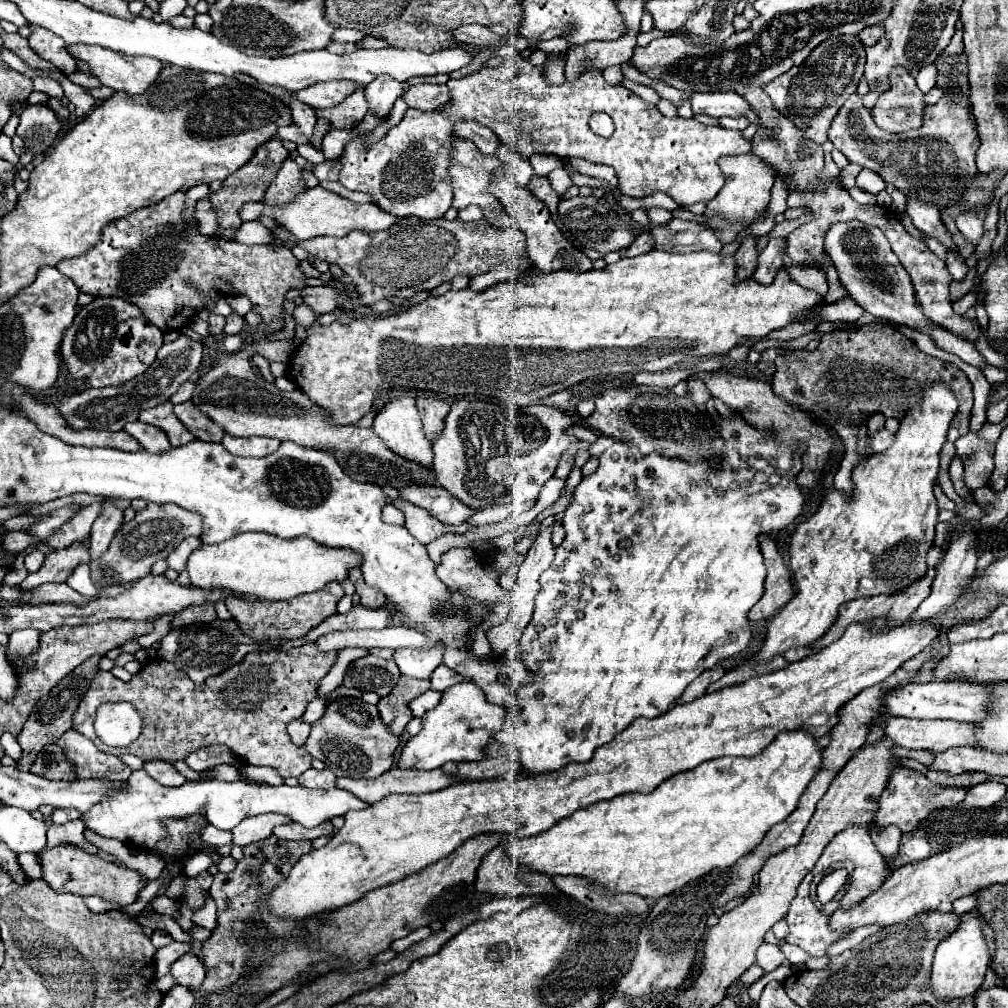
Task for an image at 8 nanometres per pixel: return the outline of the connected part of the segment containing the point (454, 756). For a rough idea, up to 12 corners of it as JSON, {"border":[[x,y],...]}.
{"border":[[476,683],[446,689],[396,767],[478,761],[504,707]]}

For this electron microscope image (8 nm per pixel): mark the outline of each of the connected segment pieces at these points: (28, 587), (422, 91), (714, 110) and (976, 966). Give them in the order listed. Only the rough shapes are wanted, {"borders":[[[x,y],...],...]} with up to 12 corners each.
{"borders":[[[86,541],[46,555],[44,565],[20,583],[32,591],[48,581],[66,581],[86,563]],[[418,83],[404,93],[422,111],[446,105],[448,87]],[[732,91],[692,93],[694,115],[746,117],[758,129],[758,113]],[[958,915],[936,947],[938,999],[974,995],[990,963],[984,919]]]}

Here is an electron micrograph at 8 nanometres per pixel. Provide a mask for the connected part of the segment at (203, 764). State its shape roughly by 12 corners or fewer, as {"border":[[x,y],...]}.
{"border":[[206,747],[186,757],[194,771],[220,763],[242,765],[226,747]]}

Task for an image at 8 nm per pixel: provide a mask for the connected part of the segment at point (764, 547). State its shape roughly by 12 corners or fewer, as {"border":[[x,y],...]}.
{"border":[[760,535],[768,575],[750,621],[772,617],[794,595],[776,541]]}

